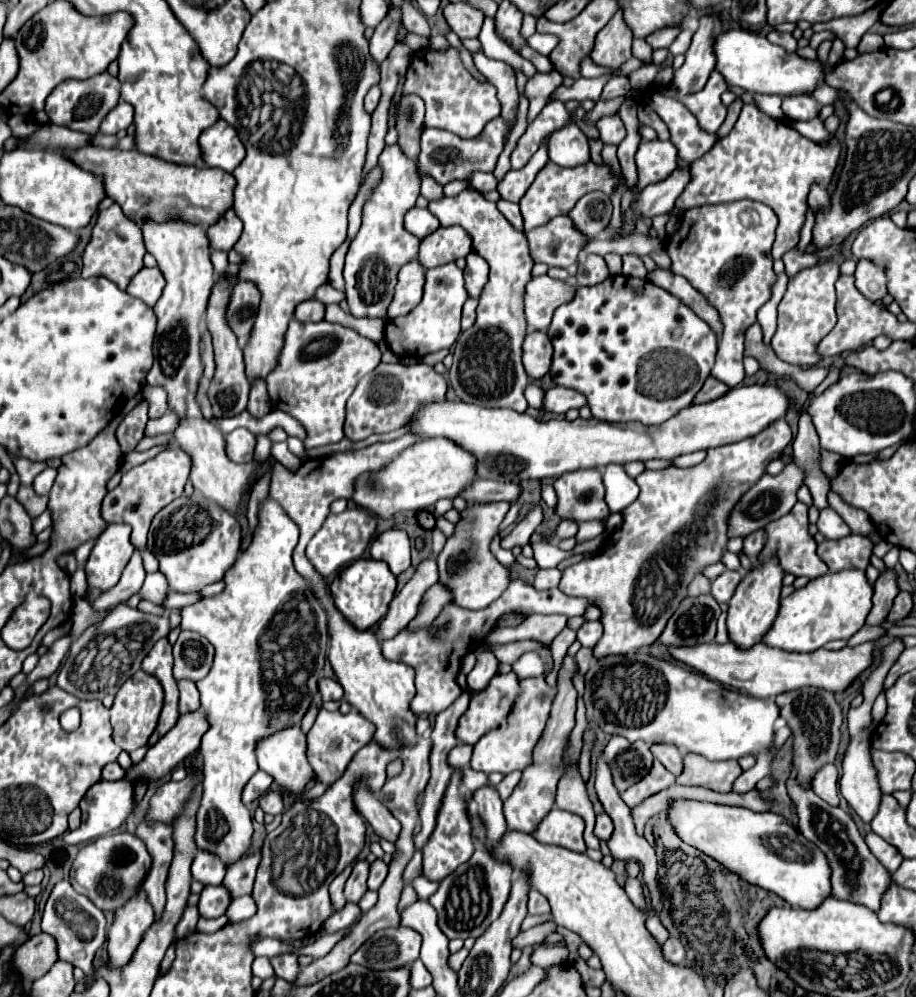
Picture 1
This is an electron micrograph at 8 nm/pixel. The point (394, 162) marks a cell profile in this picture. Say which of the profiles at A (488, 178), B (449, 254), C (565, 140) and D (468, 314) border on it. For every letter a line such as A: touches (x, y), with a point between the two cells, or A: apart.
A: apart
B: touches (418, 248)
C: apart
D: apart

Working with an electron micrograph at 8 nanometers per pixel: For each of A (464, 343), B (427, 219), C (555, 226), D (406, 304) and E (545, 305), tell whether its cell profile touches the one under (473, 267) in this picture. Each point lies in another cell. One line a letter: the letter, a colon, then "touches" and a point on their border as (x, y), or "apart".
A: touches (488, 270)
B: apart
C: apart
D: apart
E: apart

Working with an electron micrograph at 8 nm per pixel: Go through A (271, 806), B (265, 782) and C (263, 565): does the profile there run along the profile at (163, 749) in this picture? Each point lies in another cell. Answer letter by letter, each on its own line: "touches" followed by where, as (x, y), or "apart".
A: apart
B: apart
C: touches (205, 730)

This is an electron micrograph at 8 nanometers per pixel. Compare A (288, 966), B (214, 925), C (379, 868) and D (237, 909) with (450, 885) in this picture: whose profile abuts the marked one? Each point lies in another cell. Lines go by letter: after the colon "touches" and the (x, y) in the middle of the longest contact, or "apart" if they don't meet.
A: apart
B: apart
C: apart
D: apart

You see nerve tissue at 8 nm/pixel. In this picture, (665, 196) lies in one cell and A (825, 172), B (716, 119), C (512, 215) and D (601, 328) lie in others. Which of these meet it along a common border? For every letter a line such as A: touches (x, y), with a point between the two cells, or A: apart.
A: touches (686, 187)
B: apart
C: apart
D: apart

